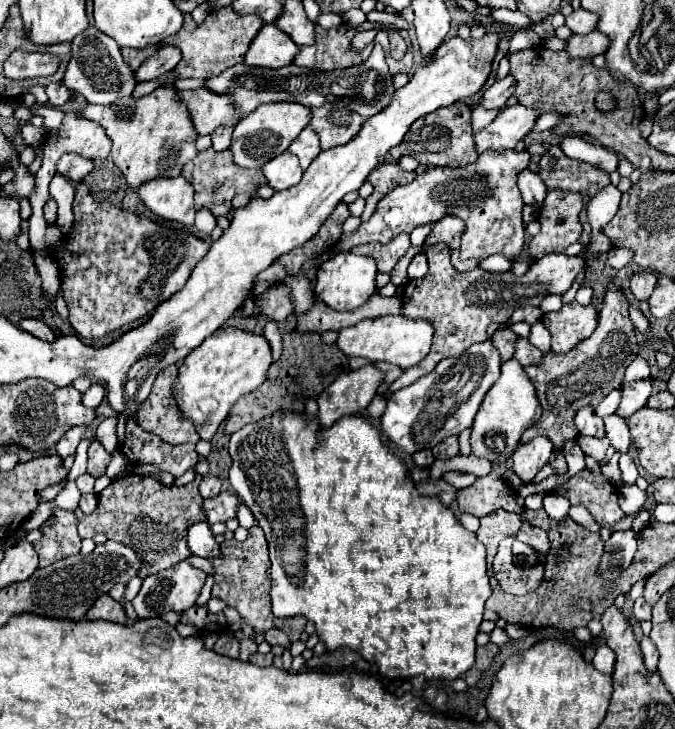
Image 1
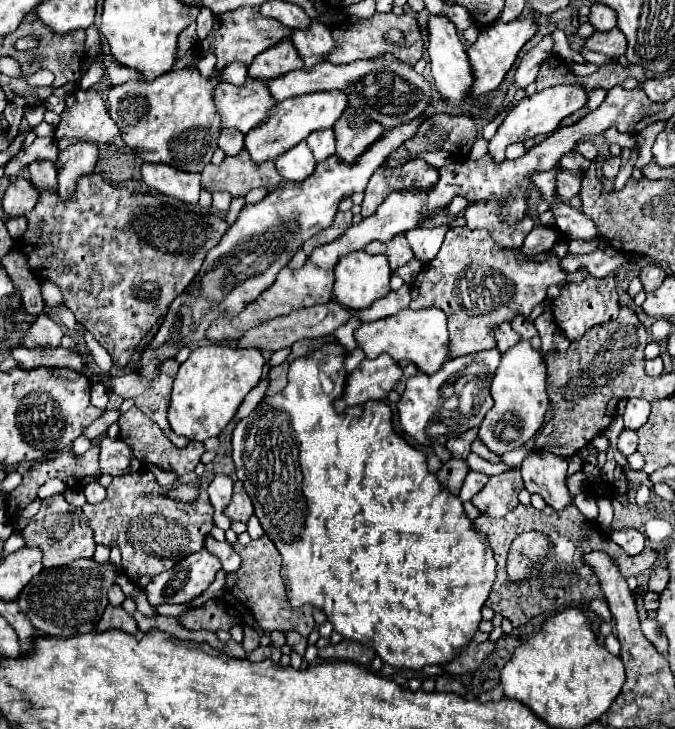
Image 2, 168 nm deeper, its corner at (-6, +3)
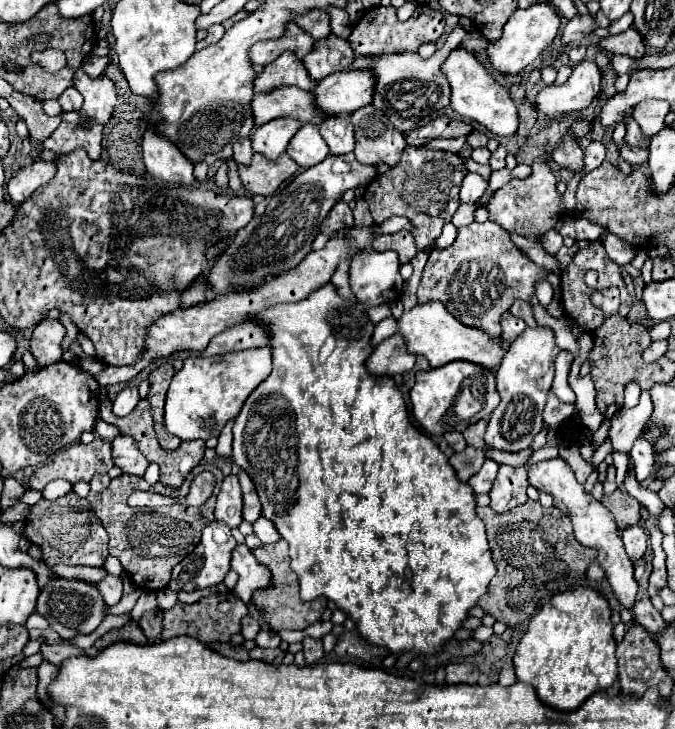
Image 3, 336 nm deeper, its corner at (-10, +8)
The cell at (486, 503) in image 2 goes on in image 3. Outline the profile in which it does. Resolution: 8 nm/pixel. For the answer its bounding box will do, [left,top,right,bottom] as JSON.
[488,466,528,512]

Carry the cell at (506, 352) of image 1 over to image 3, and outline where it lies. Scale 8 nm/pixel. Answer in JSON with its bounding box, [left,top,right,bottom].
[500,312,526,342]

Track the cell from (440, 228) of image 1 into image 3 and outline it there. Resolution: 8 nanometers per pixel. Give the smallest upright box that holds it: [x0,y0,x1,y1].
[486,160,560,240]

